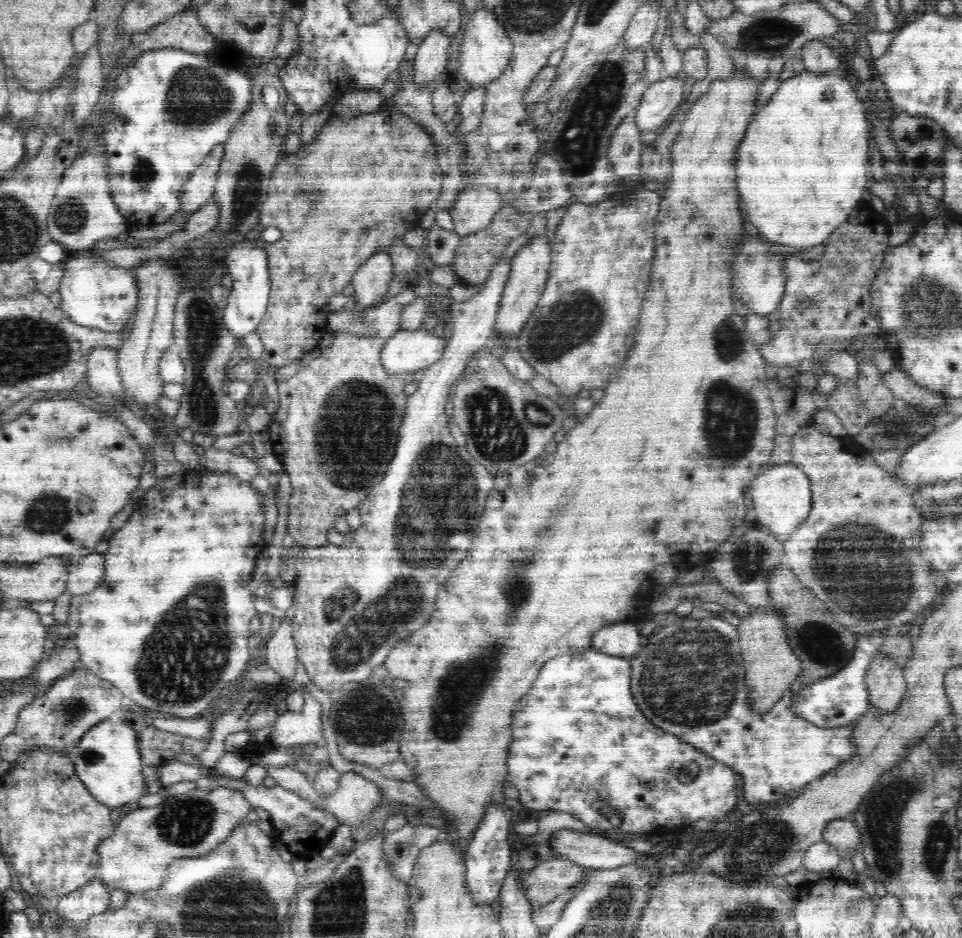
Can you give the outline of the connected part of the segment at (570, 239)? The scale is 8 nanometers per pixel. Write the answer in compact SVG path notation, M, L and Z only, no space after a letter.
M643 187L637 189L640 191L640 198L636 200L636 204L614 206L614 202L610 198L604 200L604 202L594 204L576 203L566 209L564 218L556 230L556 240L551 245L551 267L549 268L546 288L539 298L536 308L532 311L530 318L524 324L523 329L517 334L517 349L524 357L524 360L536 371L537 375L555 384L563 398L572 398L572 396L576 396L582 390L592 390L593 388L605 389L608 386L608 380L613 377L616 372L615 370L620 368L620 364L626 358L628 346L624 344L624 334L630 332L632 328L636 328L639 323L638 316L640 316L644 297L651 281L650 273L655 249L656 233L653 228L655 224L654 218L650 216L650 212L659 212L661 197L655 191L649 191Z

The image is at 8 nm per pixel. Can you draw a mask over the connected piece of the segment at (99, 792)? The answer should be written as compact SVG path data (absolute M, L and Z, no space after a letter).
M113 717L96 724L74 748L71 761L76 774L99 803L112 809L137 801L146 792L138 744L134 728Z

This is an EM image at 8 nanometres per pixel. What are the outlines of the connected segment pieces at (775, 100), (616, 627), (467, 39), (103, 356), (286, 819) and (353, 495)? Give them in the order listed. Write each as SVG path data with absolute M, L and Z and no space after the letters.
M804 70L798 75L787 75L781 81L781 85L768 100L764 108L754 116L754 122L748 126L748 132L744 136L744 142L738 150L738 162L736 162L736 182L738 182L738 192L742 196L742 202L746 204L744 210L748 214L748 220L753 226L759 229L759 234L770 244L794 246L798 250L807 250L812 246L822 245L838 229L854 210L854 204L863 201L865 189L868 188L868 145L869 138L872 137L869 120L867 118L863 99L857 91L855 81L847 73L832 71L825 73L812 73Z
M614 622L595 632L591 648L606 655L630 659L641 652L640 639L635 622Z
M488 8L476 10L464 23L463 41L460 47L459 75L471 85L471 88L488 86L506 70L513 51L512 41L505 28L497 20L497 15Z
M104 346L90 352L85 375L91 392L97 397L120 398L123 396L123 385L117 367L117 351Z
M214 776L215 784L220 787L238 789L244 793L244 798L251 804L252 808L263 808L270 814L269 821L272 823L274 838L282 847L287 848L295 857L306 861L315 853L328 855L327 843L331 834L341 824L331 814L320 809L312 808L309 801L304 800L299 794L282 788L279 784L268 788L264 785L254 786L248 784L245 778L232 780Z
M411 280L405 281L400 293L364 310L364 321L375 330L373 333L333 333L329 347L318 350L318 356L295 376L277 384L279 406L266 428L266 438L294 490L288 501L287 532L297 547L330 544L326 534L336 519L358 508L384 478L409 396L404 393L404 380L384 370L381 352L386 341L400 330L402 311L416 297Z

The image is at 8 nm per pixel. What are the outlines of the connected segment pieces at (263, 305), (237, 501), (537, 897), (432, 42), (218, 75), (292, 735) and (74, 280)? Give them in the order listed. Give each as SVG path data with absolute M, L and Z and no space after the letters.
M259 230L246 237L242 243L228 246L226 263L233 285L229 290L226 306L223 308L222 321L223 326L238 338L244 338L249 332L256 330L267 311L271 290L267 254L264 248L266 248L266 242L260 236Z
M200 467L199 469L192 469L189 471L186 471L186 469L183 468L180 472L172 474L172 476L158 478L156 484L135 503L136 512L130 516L130 520L127 520L120 530L116 529L113 537L109 540L110 546L104 554L104 581L93 592L80 596L73 596L71 600L69 617L66 623L70 630L67 639L74 642L76 649L78 649L78 657L80 657L79 665L90 672L90 674L95 674L98 678L107 680L110 684L113 684L113 686L122 693L126 702L131 703L142 710L144 709L145 711L162 712L162 714L168 714L176 718L195 718L199 717L204 710L209 708L215 698L223 699L226 692L231 690L231 685L237 680L240 674L242 674L242 670L245 670L246 664L248 664L251 659L248 648L248 639L252 634L250 632L250 622L252 621L252 618L259 616L255 610L256 598L253 593L254 588L250 588L250 586L255 585L256 577L259 575L259 572L258 574L254 574L252 570L254 570L254 566L256 566L256 556L262 556L262 558L264 558L266 553L266 544L262 544L262 542L264 542L262 536L264 534L263 496L264 495L259 494L251 487L250 482L240 482L231 474L231 472L216 472L209 468Z
M555 854L553 858L536 865L534 869L522 872L519 881L532 908L540 908L564 894L590 870Z
M442 29L431 30L419 44L414 58L414 78L412 84L427 85L434 78L442 76L446 70L446 58L450 46L450 36Z
M215 37L213 44L216 45L212 54L219 54L219 66L214 66L208 62L208 55L194 54L186 52L179 48L160 48L152 51L143 52L134 63L128 63L123 69L119 70L115 80L114 94L110 97L108 110L102 115L102 143L104 143L106 157L108 157L108 188L110 196L120 211L120 214L127 220L127 224L135 224L141 228L151 228L156 224L168 222L172 216L178 214L179 196L183 186L187 183L189 177L199 168L200 164L206 159L206 156L212 152L212 148L218 145L224 145L235 127L241 122L245 113L249 110L252 101L252 76L255 74L254 68L265 62L263 58L256 58L241 50L241 47L234 42L226 41Z
M303 692L305 703L300 712L287 711L278 714L273 722L272 730L263 745L267 745L267 751L275 751L282 746L294 746L294 744L315 743L323 740L322 731L322 705Z
M92 250L74 252L67 255L66 260L62 263L65 274L59 284L59 292L62 298L59 309L72 322L84 327L92 327L104 333L127 332L132 322L132 316L134 316L137 309L138 302L134 271L110 266L105 260L101 260L101 252Z

